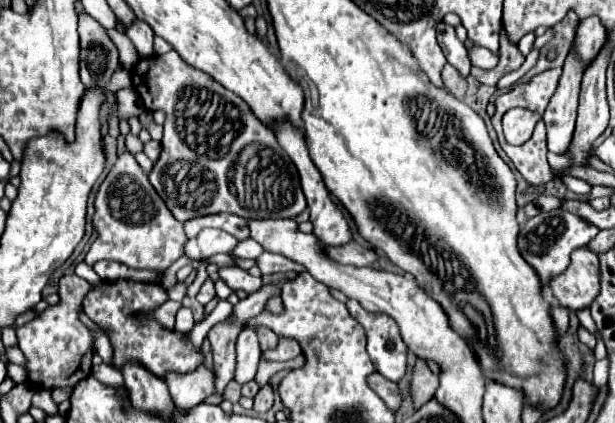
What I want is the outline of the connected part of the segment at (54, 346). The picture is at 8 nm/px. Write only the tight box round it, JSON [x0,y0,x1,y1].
[17,274,93,388]

